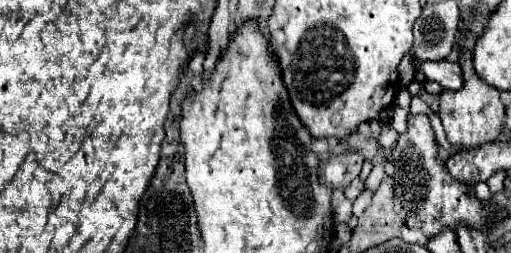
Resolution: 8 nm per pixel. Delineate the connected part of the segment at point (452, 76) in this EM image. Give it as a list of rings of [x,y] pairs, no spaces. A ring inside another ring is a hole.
[[[413,60],[415,68],[419,68],[427,80],[435,80],[437,84],[441,84],[443,88],[447,90],[459,90],[465,82],[463,78],[463,70],[457,62],[447,62],[447,60],[441,60],[441,62],[417,62]]]

